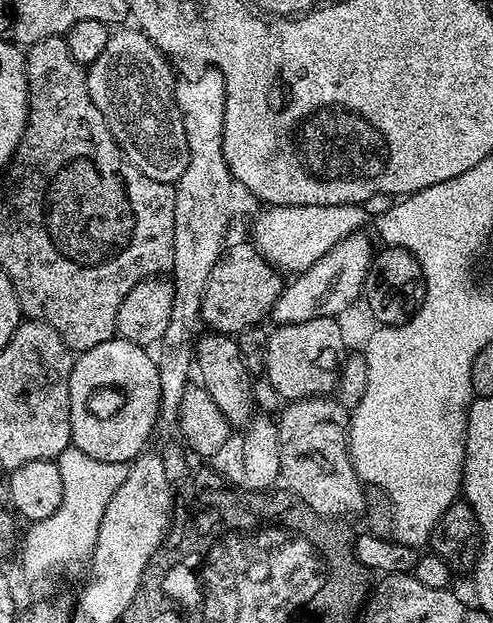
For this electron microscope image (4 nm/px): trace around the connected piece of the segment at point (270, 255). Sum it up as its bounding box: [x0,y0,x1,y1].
[252,205,368,273]

